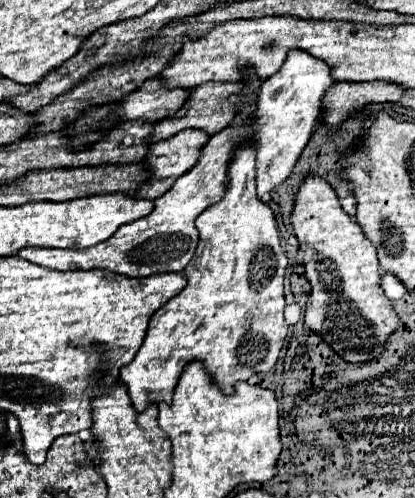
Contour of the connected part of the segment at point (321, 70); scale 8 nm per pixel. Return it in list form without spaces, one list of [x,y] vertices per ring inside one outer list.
[[[301,49],[287,51],[285,65],[281,65],[281,69],[261,85],[255,117],[237,117],[227,129],[211,135],[205,147],[201,149],[197,163],[185,175],[181,175],[167,193],[155,199],[155,207],[147,217],[121,225],[115,231],[115,235],[111,235],[111,239],[87,249],[29,247],[21,249],[17,255],[21,259],[57,271],[105,269],[125,277],[149,277],[157,273],[183,271],[185,265],[191,261],[199,241],[195,217],[223,197],[227,183],[227,163],[231,159],[233,147],[247,137],[257,141],[257,195],[263,197],[263,193],[273,191],[289,177],[295,161],[305,149],[319,121],[323,95],[331,87],[331,83],[331,67],[325,61]]]

